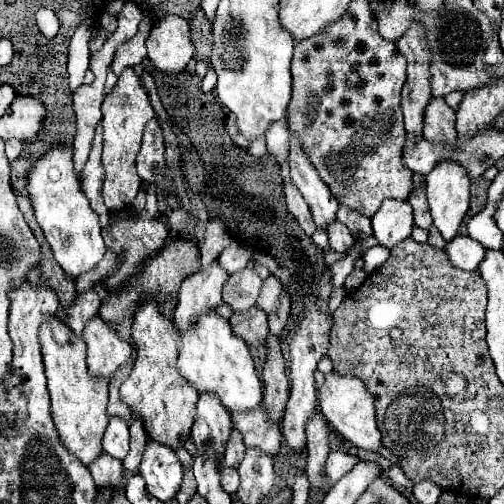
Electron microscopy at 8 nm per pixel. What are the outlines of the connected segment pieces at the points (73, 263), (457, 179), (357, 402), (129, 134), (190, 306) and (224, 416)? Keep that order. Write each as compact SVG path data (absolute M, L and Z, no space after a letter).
M71 142L55 144L31 166L31 170L27 172L27 192L35 210L35 218L65 274L75 278L101 262L107 248L101 238L99 216L93 214L91 204L81 190L81 180L77 178L73 164Z
M439 162L427 174L427 200L435 228L449 242L469 210L469 178L459 162Z
M337 372L325 374L325 384L319 388L319 406L321 406L321 412L327 418L327 422L331 422L331 426L345 440L349 440L357 448L363 448L369 452L379 452L381 434L377 430L377 420L375 420L375 400L359 378L337 374Z
M125 68L119 74L117 84L103 100L103 130L105 130L105 144L103 144L103 166L105 166L105 182L103 182L103 200L109 210L121 210L129 206L139 192L141 178L135 170L135 156L139 152L143 128L149 120L155 118L155 112L151 108L149 96L141 86L139 76L133 72L133 68Z
M219 260L211 262L195 274L189 274L179 288L179 302L173 314L173 322L179 330L189 328L195 318L221 304L221 288L229 274L221 268Z
M213 392L199 394L197 414L195 414L195 422L193 422L193 428L191 428L191 438L197 444L197 448L205 456L209 456L211 460L221 462L221 454L225 452L225 442L229 438L229 432L231 432L231 414L225 410L225 406L217 398L217 394L213 394Z

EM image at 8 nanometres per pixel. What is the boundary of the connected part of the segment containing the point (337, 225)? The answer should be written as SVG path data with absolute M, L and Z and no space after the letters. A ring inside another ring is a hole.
M335 220L333 224L327 226L327 234L329 234L329 246L331 246L335 252L345 254L345 250L353 244L353 234L351 234L349 228L347 228L343 222L339 222L339 220Z

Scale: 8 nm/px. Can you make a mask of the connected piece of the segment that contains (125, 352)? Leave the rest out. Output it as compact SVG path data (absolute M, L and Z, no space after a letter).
M93 316L83 330L87 344L87 366L95 376L111 378L113 372L131 358L131 344L117 338L115 330L99 316Z

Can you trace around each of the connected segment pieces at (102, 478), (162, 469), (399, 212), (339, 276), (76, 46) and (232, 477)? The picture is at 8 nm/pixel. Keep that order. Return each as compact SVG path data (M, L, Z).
M101 452L95 460L89 462L89 472L93 474L93 480L99 488L103 486L119 486L121 484L121 474L123 474L123 466L121 460Z
M147 440L139 474L143 476L147 490L161 502L167 502L175 498L181 486L183 464L179 462L175 450L155 440Z
M385 200L371 220L377 242L385 248L393 248L397 242L411 236L413 208L407 200Z
M355 238L355 244L349 248L349 252L347 252L341 260L337 260L337 262L331 266L331 268L333 268L333 274L331 274L331 278L333 278L333 288L345 284L345 278L347 278L347 276L353 272L353 268L355 268L355 260L361 256L359 252L361 252L361 240Z
M85 22L85 26L79 26L79 30L71 38L71 46L69 46L69 88L73 92L83 84L85 70L89 68L89 38L91 38L89 22Z
M219 464L219 478L221 478L221 486L231 494L239 488L239 474L235 468L229 468L225 464Z

